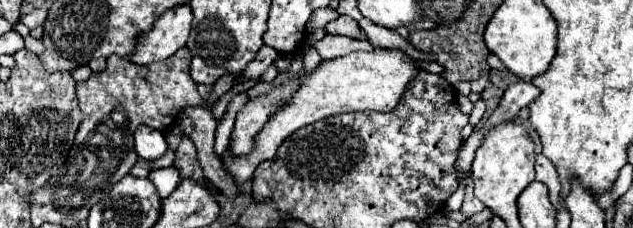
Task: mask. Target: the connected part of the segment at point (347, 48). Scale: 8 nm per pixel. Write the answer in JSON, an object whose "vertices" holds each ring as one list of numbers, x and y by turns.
{"vertices":[[326,34,320,42,306,44,306,46,302,46,300,52,296,52,296,54,302,56,308,46,314,46,314,48,322,54,324,60,332,60,332,58,338,58,338,56,346,56,346,54,350,54,350,52,354,52,354,50,364,50,364,52,372,52,372,50,374,50,374,46,372,46,368,40,360,42,360,40,356,40,356,38,328,36,328,34]]}

